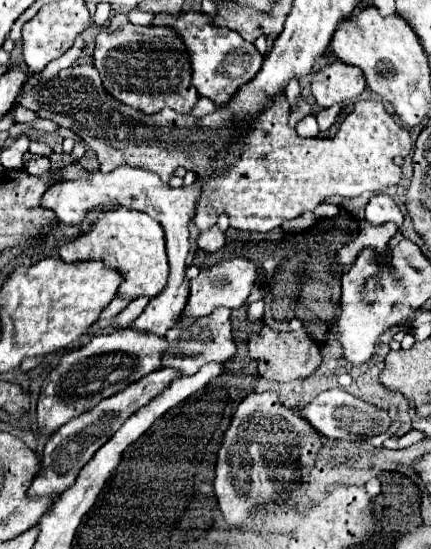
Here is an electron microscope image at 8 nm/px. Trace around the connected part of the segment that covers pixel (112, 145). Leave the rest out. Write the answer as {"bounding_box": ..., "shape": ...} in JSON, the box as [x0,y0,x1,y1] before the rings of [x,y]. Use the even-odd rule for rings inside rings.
{"bounding_box":[18,65,412,253],"shape":[[[94,65],[62,69],[52,79],[28,89],[18,105],[32,109],[42,119],[54,121],[58,127],[68,127],[82,137],[82,141],[98,155],[102,171],[130,165],[154,171],[164,181],[170,181],[176,167],[196,173],[198,179],[204,181],[196,207],[196,227],[200,231],[198,247],[208,253],[214,253],[224,245],[224,233],[214,226],[222,213],[230,217],[230,227],[234,229],[258,233],[272,231],[288,219],[314,211],[330,195],[358,197],[364,191],[380,193],[386,187],[398,185],[402,173],[394,163],[394,157],[408,155],[412,149],[408,129],[396,123],[380,101],[358,101],[334,139],[304,139],[288,123],[290,103],[286,95],[274,97],[266,111],[248,123],[230,115],[226,105],[216,107],[214,113],[204,117],[180,115],[172,109],[146,115],[118,103],[106,93]],[[232,141],[246,143],[246,149],[242,149],[242,155],[234,165],[220,169],[216,157],[222,155],[222,151],[228,151],[228,143]]]}

